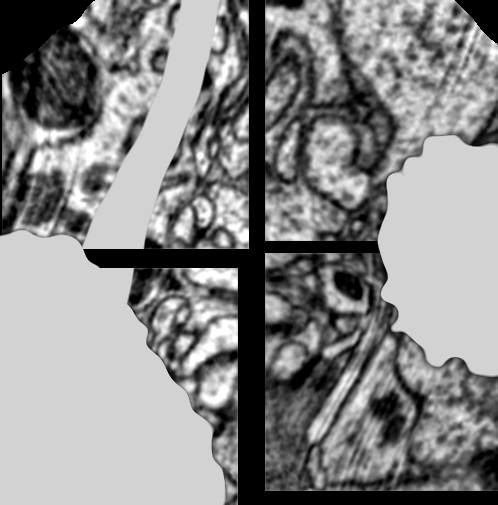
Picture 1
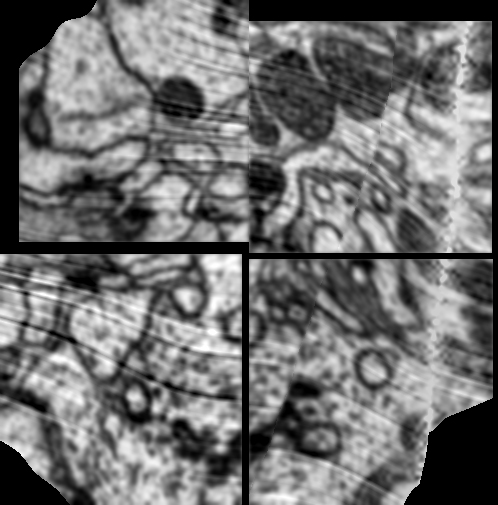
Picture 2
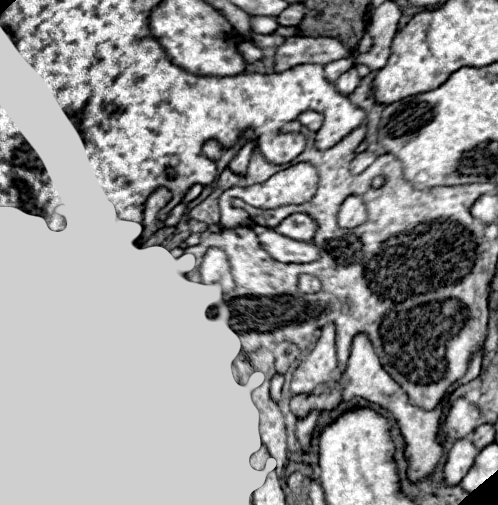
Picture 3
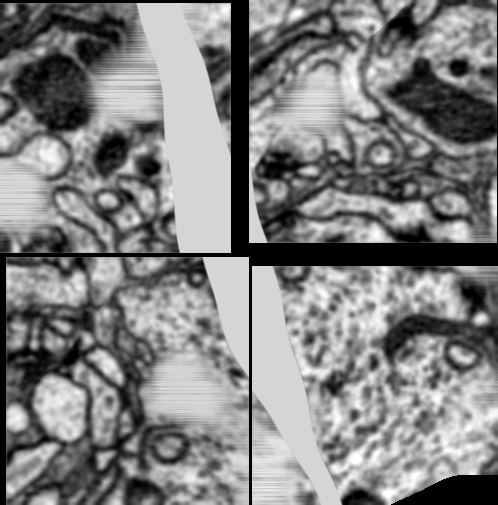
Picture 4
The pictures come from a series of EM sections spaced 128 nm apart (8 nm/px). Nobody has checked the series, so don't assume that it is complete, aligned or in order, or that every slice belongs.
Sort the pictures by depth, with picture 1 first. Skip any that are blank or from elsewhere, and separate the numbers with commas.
1, 2, 3, 4

